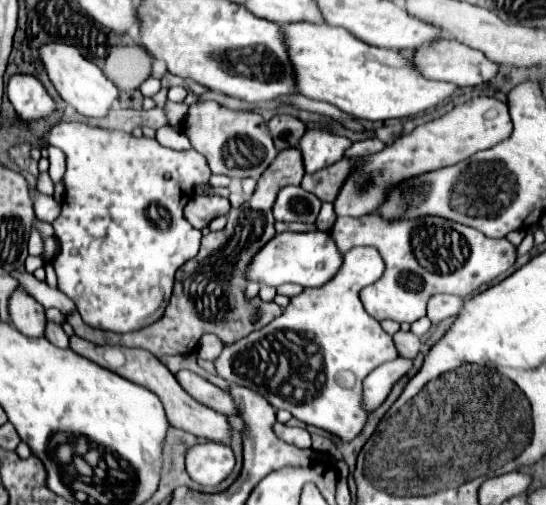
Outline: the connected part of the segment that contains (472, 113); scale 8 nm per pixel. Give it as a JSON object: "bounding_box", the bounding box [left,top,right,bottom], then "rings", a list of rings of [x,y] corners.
{"bounding_box":[334,97,512,217],"rings":[[[474,97],[454,107],[446,115],[416,127],[412,133],[388,145],[384,151],[372,157],[370,155],[364,157],[362,165],[346,179],[338,199],[334,201],[336,215],[348,215],[348,217],[368,215],[374,211],[374,207],[380,207],[384,195],[388,193],[388,187],[392,187],[394,183],[468,159],[472,153],[480,149],[490,149],[502,143],[504,139],[510,137],[510,133],[512,133],[512,121],[506,103],[496,97]]]}

